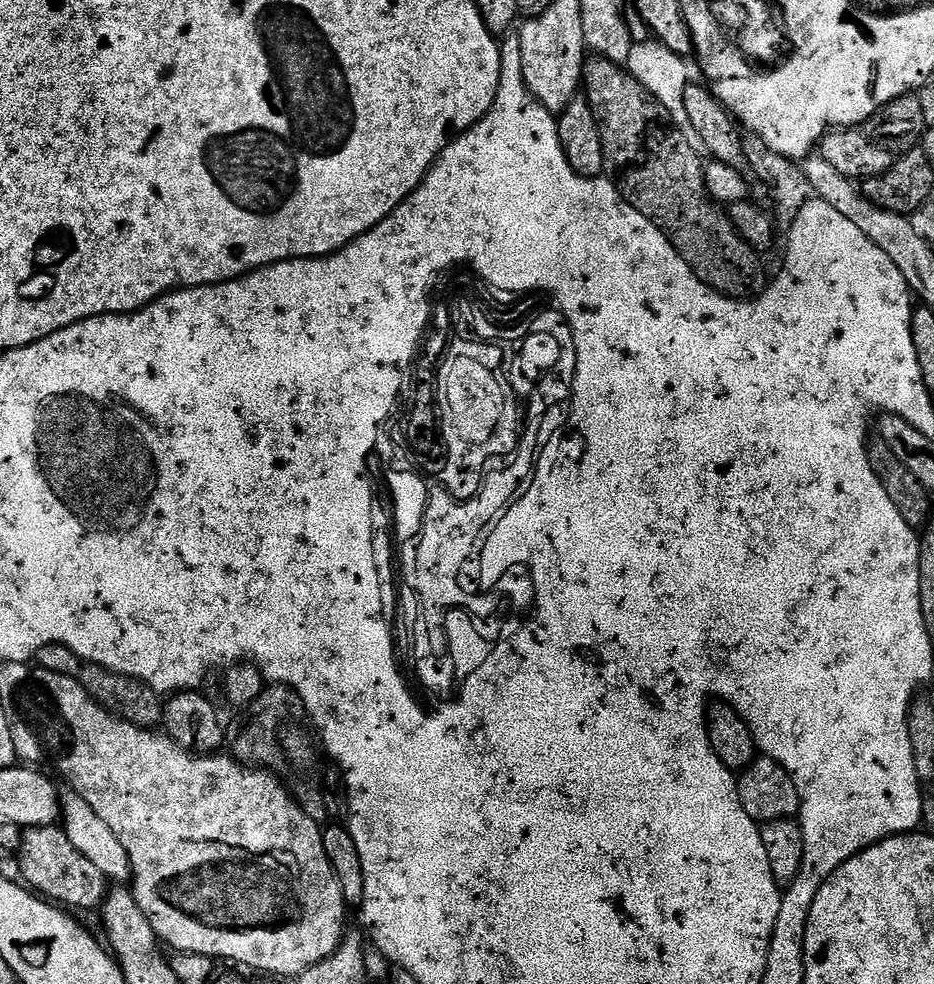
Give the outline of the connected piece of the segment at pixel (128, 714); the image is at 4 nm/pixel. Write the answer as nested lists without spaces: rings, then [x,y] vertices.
[[[51,644],[38,650],[35,663],[39,670],[50,670],[54,674],[66,674],[66,678],[74,678],[106,711],[114,713],[120,719],[130,722],[139,728],[156,730],[164,723],[164,705],[161,693],[155,692],[148,684],[123,676],[117,672],[106,670],[97,664],[86,664],[74,650],[61,644]]]

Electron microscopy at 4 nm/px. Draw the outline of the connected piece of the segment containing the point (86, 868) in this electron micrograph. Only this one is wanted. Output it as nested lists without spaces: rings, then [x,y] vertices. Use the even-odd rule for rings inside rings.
[[[63,827],[29,828],[24,832],[18,865],[23,883],[33,893],[68,910],[96,908],[103,905],[110,891],[110,881],[66,838]]]

